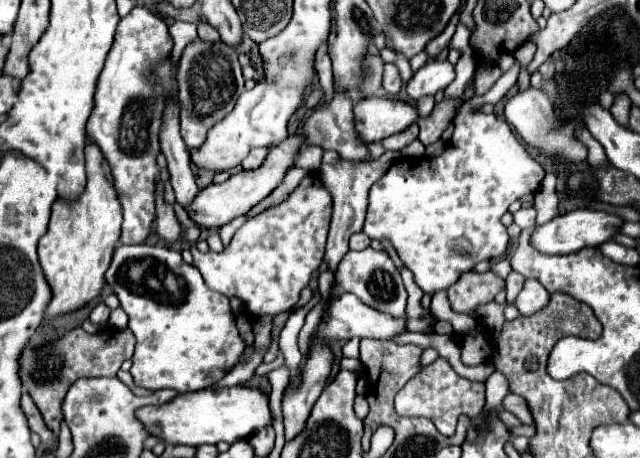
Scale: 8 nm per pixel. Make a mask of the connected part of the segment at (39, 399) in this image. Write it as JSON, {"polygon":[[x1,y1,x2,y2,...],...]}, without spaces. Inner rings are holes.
{"polygon":[[75,328,61,340,45,344,39,350,31,350,27,346,21,356,19,374,23,388,31,394,33,402,41,410,47,428,59,434,59,424,63,418,61,402,75,380,89,376,109,376,109,378,115,376,121,364,133,356,133,348,135,348,135,336,131,334,131,330,113,330,113,328,101,334,87,334,83,328]]}

